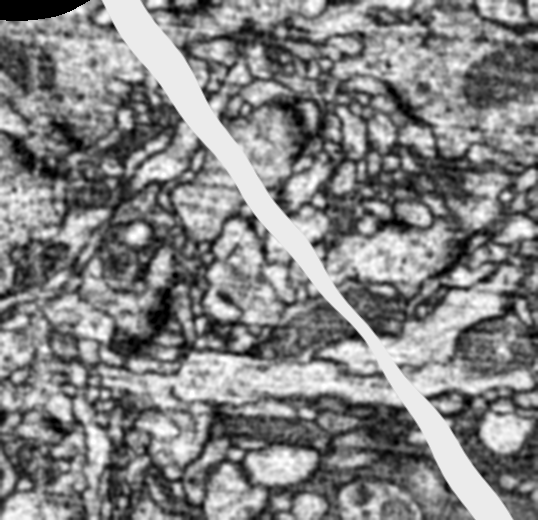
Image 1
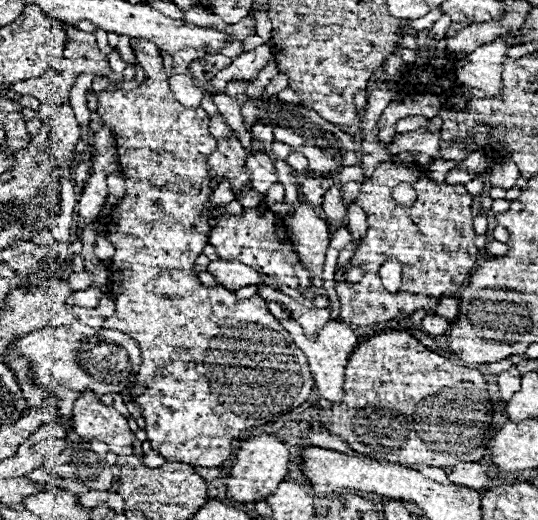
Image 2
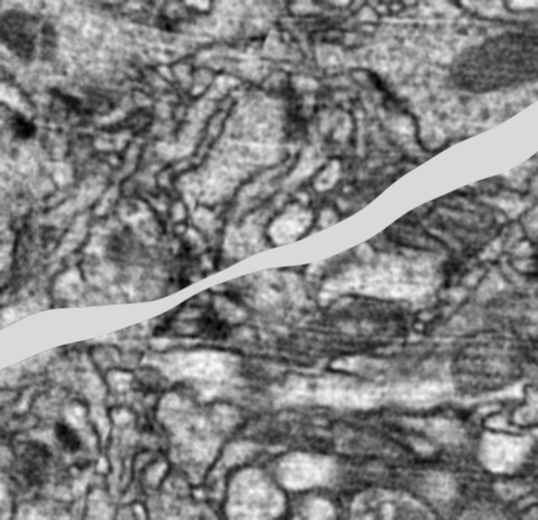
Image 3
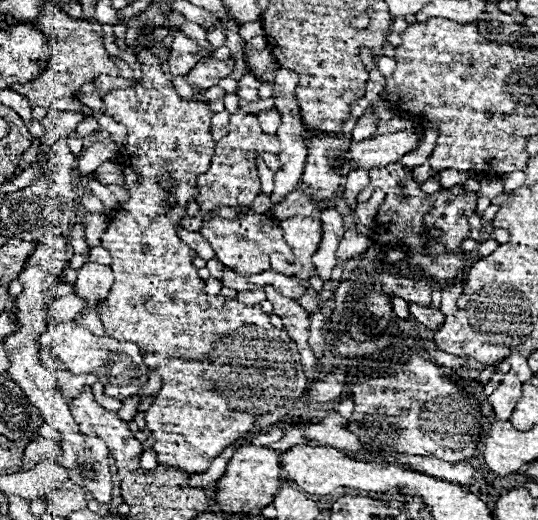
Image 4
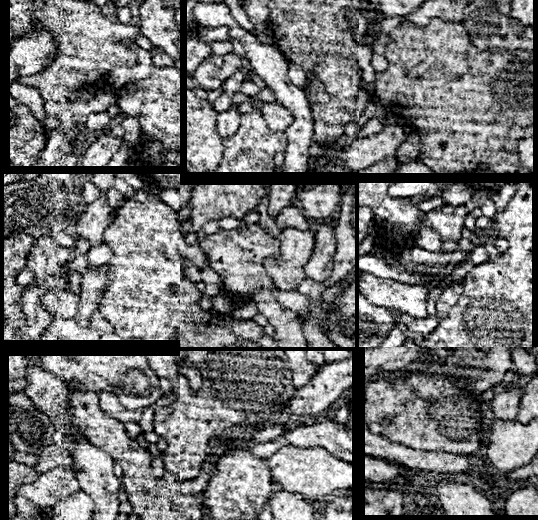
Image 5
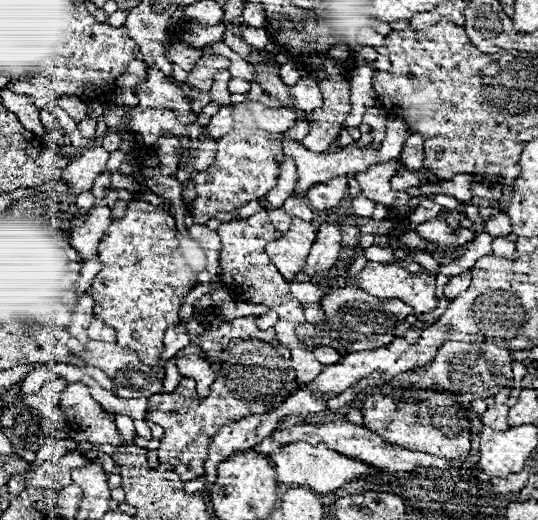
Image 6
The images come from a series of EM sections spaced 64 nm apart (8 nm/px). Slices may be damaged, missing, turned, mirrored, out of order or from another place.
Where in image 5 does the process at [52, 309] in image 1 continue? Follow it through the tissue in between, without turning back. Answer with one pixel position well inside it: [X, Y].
[100, 254]

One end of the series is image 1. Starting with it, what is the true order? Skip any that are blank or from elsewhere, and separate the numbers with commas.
1, 3, 6, 5, 4, 2

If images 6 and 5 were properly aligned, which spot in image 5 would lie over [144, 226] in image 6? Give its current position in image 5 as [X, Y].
[148, 219]

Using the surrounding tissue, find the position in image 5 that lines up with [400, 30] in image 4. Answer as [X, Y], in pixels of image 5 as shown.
[395, 29]

